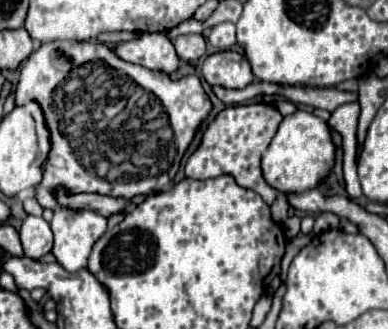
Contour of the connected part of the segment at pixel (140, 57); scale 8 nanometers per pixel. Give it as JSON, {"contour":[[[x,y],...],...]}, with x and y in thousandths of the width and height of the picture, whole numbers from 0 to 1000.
{"contour":[[[363,100],[353,119],[312,131],[296,161],[332,191],[353,191],[394,216],[446,222],[461,198],[451,143],[425,100]]]}

